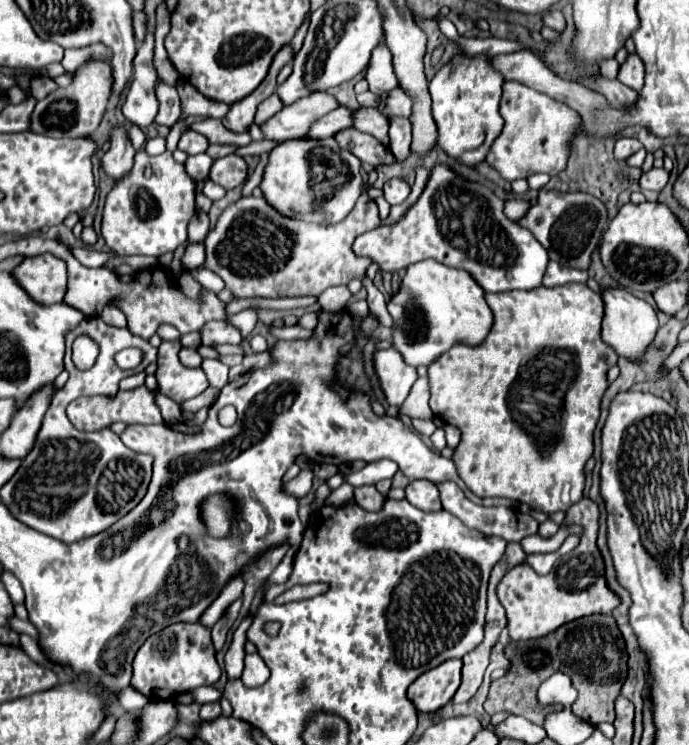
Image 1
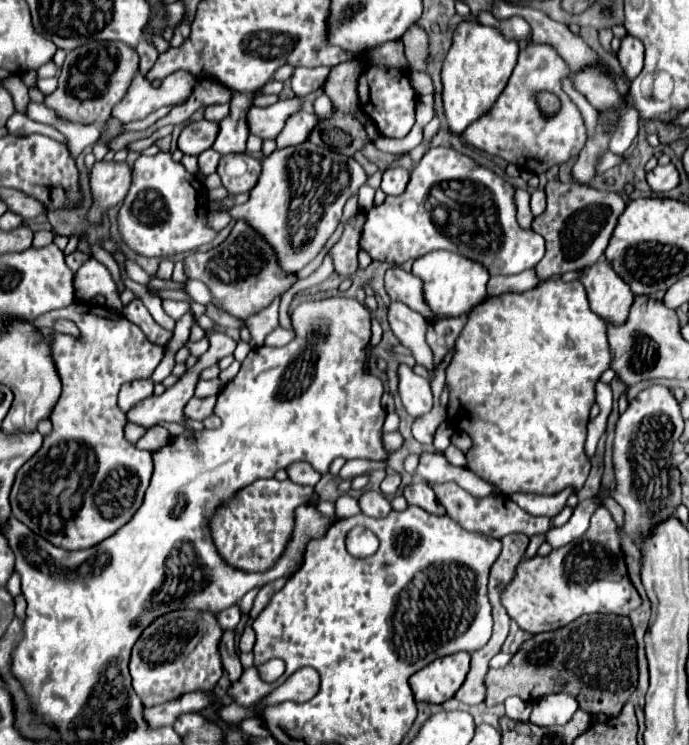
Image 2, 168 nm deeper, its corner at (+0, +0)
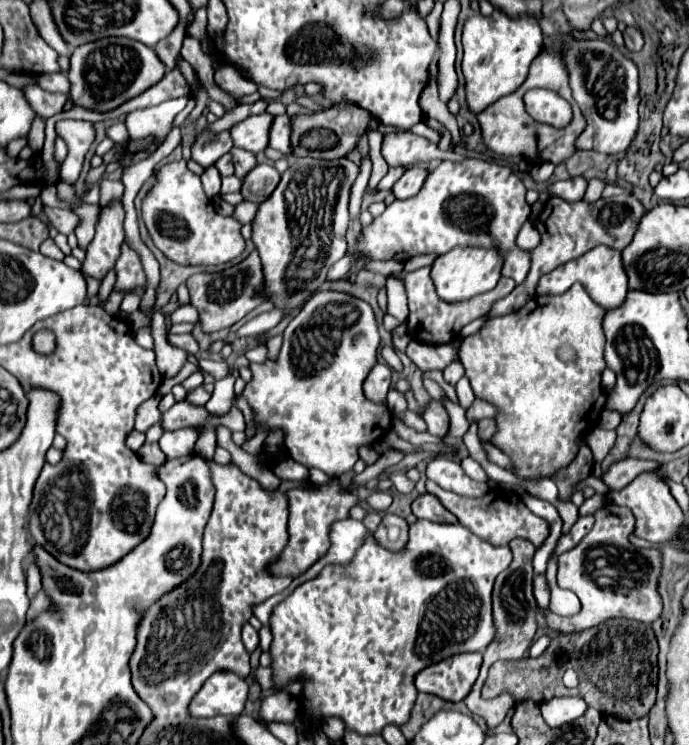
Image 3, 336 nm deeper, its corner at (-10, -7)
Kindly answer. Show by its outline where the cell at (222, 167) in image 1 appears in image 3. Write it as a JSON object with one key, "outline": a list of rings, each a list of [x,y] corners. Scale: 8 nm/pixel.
{"outline":[[[256,165],[254,171],[250,171],[242,181],[240,191],[246,201],[262,203],[272,195],[278,181],[280,181],[280,173],[274,169],[274,165]]]}

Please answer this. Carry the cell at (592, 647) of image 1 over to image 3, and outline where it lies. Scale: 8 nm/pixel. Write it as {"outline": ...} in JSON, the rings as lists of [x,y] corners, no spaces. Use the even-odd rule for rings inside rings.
{"outline":[[[610,619],[588,631],[554,635],[550,647],[536,659],[526,657],[520,661],[496,661],[490,667],[482,695],[490,699],[502,691],[510,691],[518,703],[524,699],[536,699],[536,703],[544,703],[552,697],[576,693],[600,713],[614,715],[618,719],[640,719],[648,715],[656,703],[656,685],[658,643],[652,627],[638,621]],[[568,667],[574,667],[580,675],[578,689],[568,689],[562,683],[562,675]]]}

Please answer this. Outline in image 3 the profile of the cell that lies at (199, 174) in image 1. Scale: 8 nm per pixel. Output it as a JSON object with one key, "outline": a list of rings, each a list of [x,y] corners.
{"outline":[[[224,155],[216,161],[216,169],[220,171],[220,175],[234,175],[234,163],[232,163],[232,155]]]}

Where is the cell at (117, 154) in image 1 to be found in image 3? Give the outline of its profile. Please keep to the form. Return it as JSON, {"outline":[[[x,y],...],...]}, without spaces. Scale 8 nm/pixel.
{"outline":[[[118,201],[110,203],[100,211],[96,235],[86,249],[86,259],[80,269],[84,275],[102,281],[106,273],[114,269],[114,263],[120,257],[120,245],[124,241],[122,221],[124,221],[124,209],[122,203]]]}

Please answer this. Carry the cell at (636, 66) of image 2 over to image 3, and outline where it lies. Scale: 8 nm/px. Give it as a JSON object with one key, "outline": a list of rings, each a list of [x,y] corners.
{"outline":[[[626,27],[626,31],[624,31],[622,35],[624,35],[624,43],[626,43],[628,49],[640,51],[640,49],[644,47],[644,35],[642,35],[640,29],[636,29],[636,27]]]}

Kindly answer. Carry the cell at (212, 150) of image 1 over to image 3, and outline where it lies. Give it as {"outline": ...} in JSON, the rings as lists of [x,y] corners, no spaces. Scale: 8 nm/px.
{"outline":[[[232,149],[232,161],[236,167],[236,177],[242,181],[254,167],[256,167],[256,155],[252,155],[250,151],[240,151],[240,149]]]}

